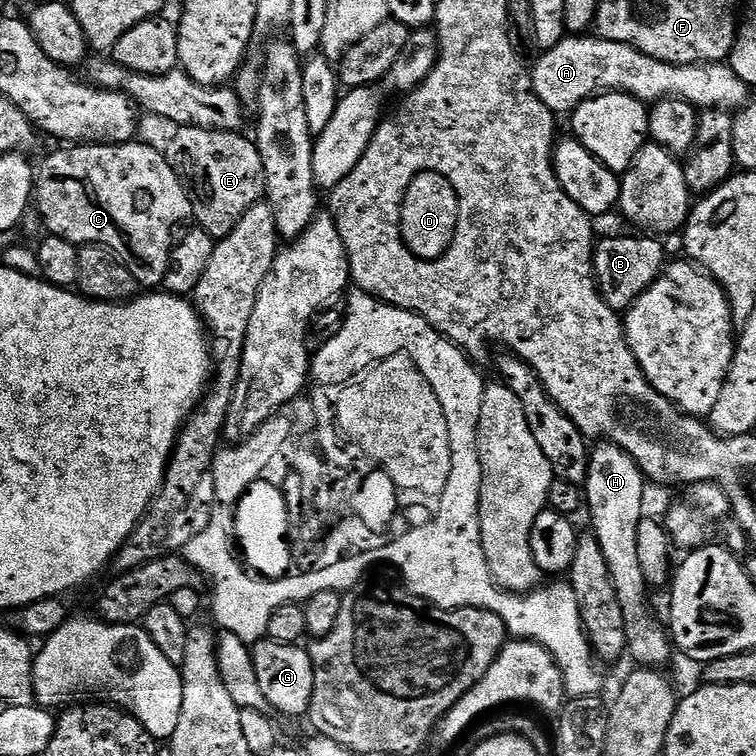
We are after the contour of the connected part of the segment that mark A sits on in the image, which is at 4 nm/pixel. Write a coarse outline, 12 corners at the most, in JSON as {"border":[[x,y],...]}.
{"border":[[595,34],[530,68],[549,110],[624,92],[698,110],[750,99],[727,63],[667,64]]}

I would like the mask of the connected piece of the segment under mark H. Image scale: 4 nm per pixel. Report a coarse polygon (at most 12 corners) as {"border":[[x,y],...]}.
{"border":[[618,445],[591,449],[582,491],[626,618],[626,652],[674,656],[638,562],[644,473]]}

